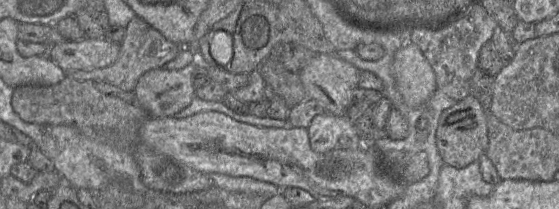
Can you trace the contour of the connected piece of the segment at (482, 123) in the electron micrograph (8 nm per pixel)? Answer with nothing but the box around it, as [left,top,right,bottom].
[436,94,489,169]

